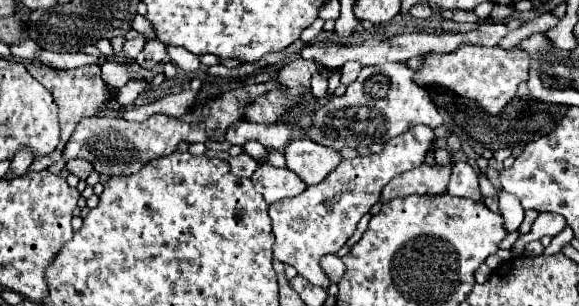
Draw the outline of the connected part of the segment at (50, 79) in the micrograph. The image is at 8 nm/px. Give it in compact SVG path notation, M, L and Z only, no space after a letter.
M27 64L27 72L35 80L39 80L53 94L53 98L55 98L55 102L59 106L59 122L61 122L61 142L59 142L59 146L49 156L43 156L41 160L37 160L37 164L31 164L29 170L33 172L33 170L45 170L47 166L55 164L61 158L61 152L63 152L69 136L73 134L77 122L81 118L85 118L85 116L99 114L101 106L105 102L109 102L109 92L105 88L105 82L101 80L101 68L99 68L99 64L81 66L81 68L75 68L75 70L53 70L53 68L47 68L47 66L41 66L41 64Z

